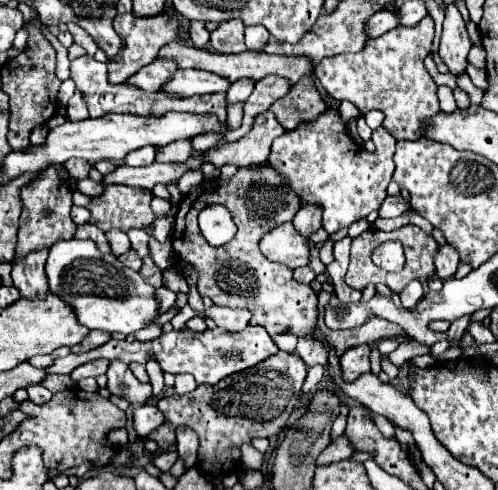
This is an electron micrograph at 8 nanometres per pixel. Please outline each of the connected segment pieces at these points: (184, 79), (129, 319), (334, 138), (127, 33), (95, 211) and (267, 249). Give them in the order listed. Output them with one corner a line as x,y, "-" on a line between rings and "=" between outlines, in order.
177,70
167,84
163,84
163,92
169,96
197,96
197,94
213,94
225,92
231,84
221,76
213,76
205,70
=
61,240
51,246
47,258
49,288
71,304
77,312
77,320
87,328
105,332
135,334
149,322
161,316
155,288
145,284
143,276
123,266
113,254
101,254
91,240
=
329,108
315,122
279,136
273,142
269,164
289,178
291,190
297,192
303,202
323,206
323,228
327,234
333,234
365,218
369,212
379,210
387,196
387,184
395,170
395,138
381,126
373,131
371,140
377,150
363,150
349,138
345,124
339,120
339,112
=
133,12
131,14
117,14
113,20
113,28
123,40
123,48
121,48
121,62
123,64
107,64
109,80
115,84
125,82
131,74
141,70
145,64
153,62
157,58
159,48
171,40
177,40
177,32
179,32
179,24
177,24
175,16
167,18
165,14
159,14
153,18
137,18
=
105,186
101,196
93,196
87,210
91,212
89,224
95,224
99,230
107,232
109,228
119,228
123,232
137,228
137,188
129,186
=
287,222
263,236
261,252
273,262
281,262
287,264
289,268
297,268
309,264
311,248
309,248
309,240
299,236
293,224

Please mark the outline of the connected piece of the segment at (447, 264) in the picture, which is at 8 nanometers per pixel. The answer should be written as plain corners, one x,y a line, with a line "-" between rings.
441,244
439,252
435,254
435,276
441,280
447,280
455,274
459,264
459,252
453,244

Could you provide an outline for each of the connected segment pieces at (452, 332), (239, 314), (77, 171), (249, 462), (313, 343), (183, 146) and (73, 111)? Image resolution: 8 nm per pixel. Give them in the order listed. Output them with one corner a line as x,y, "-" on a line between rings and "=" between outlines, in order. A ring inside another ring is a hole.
461,316
459,320
455,320
455,322
451,324
451,328
449,328
449,332
447,332
451,344
457,344
457,340
459,340
459,338
463,336
463,332
465,332
469,320
471,320
471,316
=
211,306
205,310
205,316
211,318
217,326
223,326
227,330
243,330
249,320
251,320
251,312
249,310
239,310
239,308
223,308
223,306
=
71,158
67,160
67,164
63,164
67,168
67,172
75,178
75,180
81,180
81,178
87,178
89,170
91,170
91,164
87,160
79,160
79,158
=
243,444
241,446
241,464
247,466
247,468
253,468
253,470
259,470
261,468
261,462
263,462
263,454
257,452
251,444
=
299,338
295,352
305,360
307,366
313,366
313,364
327,366
327,348
323,348
323,344
319,344
319,340
=
179,140
179,142
159,148
157,162
177,162
179,164
179,162
185,162
189,154
191,154
191,140
=
75,90
73,98
69,100
69,106
67,106
67,120
75,122
75,120
83,120
83,118
89,118
87,104
85,104
83,96
79,96
79,90

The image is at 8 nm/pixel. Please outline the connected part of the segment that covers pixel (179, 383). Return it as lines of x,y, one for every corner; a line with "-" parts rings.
177,374
175,376
175,394
183,396
185,392
193,392
197,388
195,380
191,374

